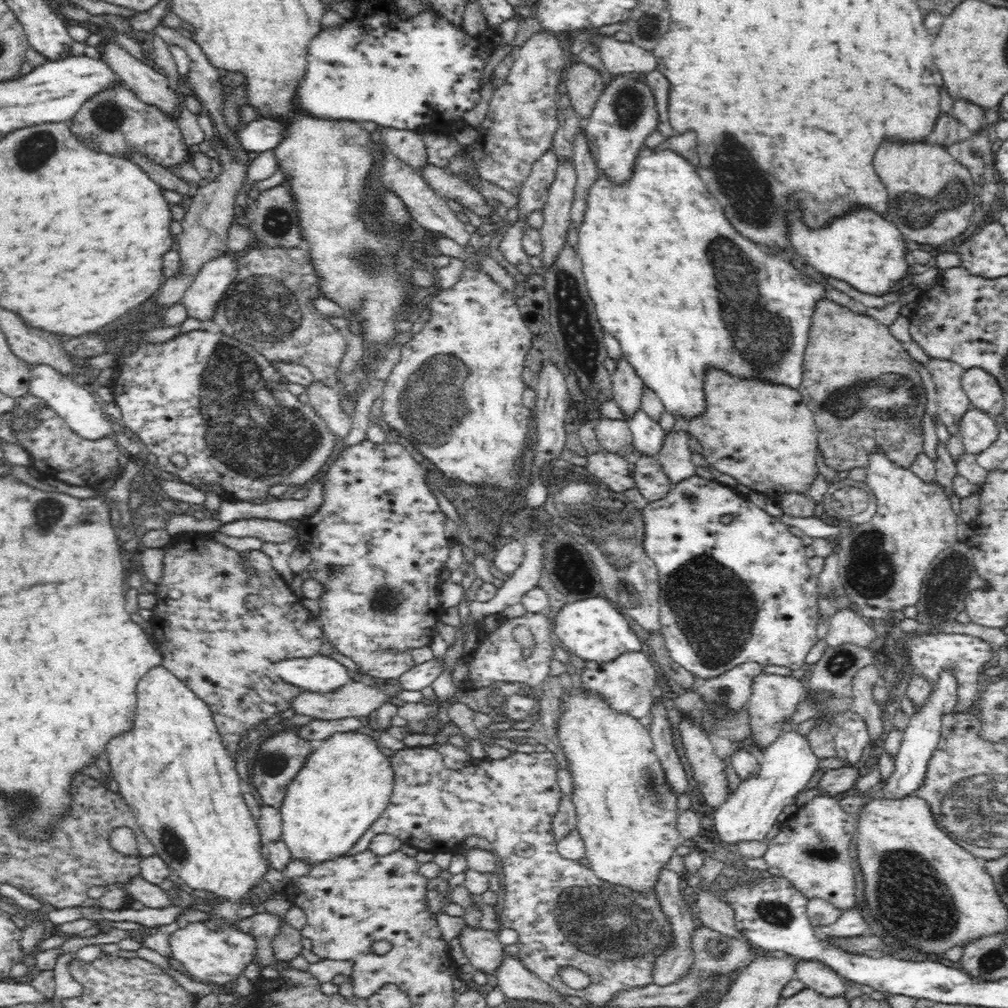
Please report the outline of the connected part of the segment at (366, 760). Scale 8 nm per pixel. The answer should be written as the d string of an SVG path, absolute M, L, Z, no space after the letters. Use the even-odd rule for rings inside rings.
M370 729L337 733L315 743L312 754L306 758L302 770L288 786L286 798L279 806L282 819L281 840L290 849L291 858L317 865L341 857L362 838L390 804L394 790L394 771L389 757L378 749L376 743L376 733Z

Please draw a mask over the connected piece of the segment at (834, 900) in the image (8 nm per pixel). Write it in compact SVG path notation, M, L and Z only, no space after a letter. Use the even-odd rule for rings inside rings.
M818 796L808 805L798 810L780 824L780 830L774 838L765 842L767 851L763 858L767 865L778 868L781 876L787 878L796 890L807 899L823 898L842 910L852 909L856 904L856 874L854 874L854 852L850 852L852 839L856 838L857 816L848 814L839 804L838 797Z

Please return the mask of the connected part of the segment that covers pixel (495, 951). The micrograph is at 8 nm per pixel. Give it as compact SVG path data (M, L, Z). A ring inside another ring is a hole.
M466 926L461 931L459 940L464 954L475 970L481 970L485 974L496 973L504 958L502 949L505 945L495 932Z

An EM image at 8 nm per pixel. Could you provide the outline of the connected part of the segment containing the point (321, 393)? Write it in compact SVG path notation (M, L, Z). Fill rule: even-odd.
M320 381L310 383L305 389L309 405L324 419L330 432L336 438L346 438L352 428L352 419L342 410L336 389Z

